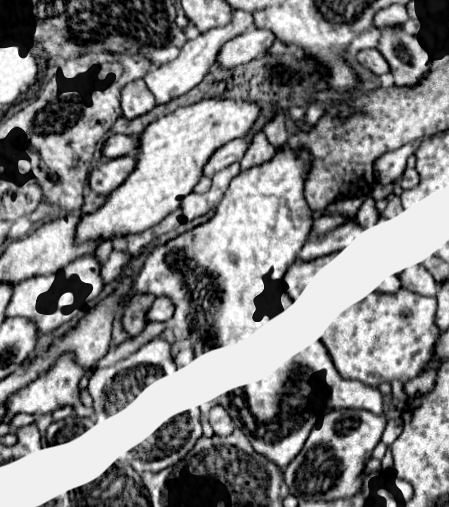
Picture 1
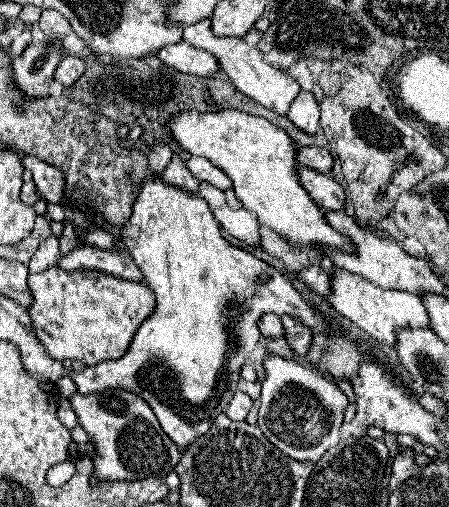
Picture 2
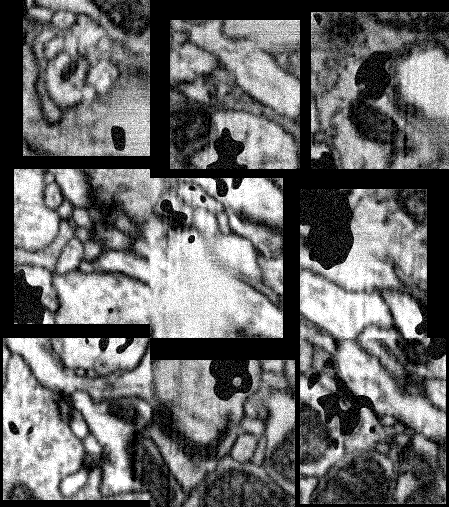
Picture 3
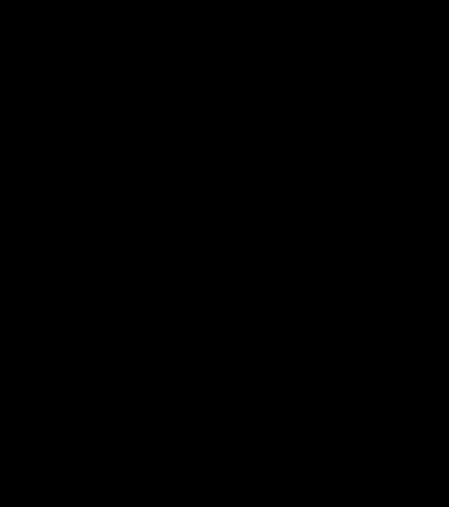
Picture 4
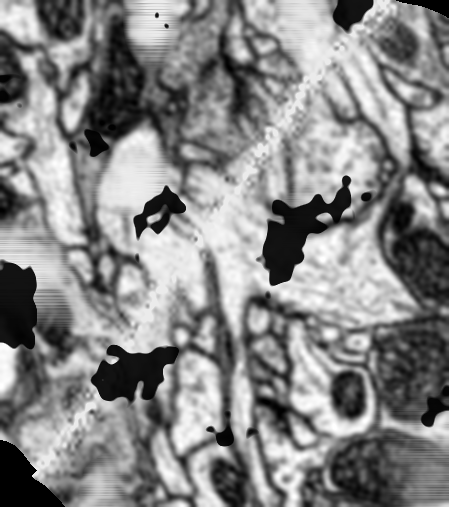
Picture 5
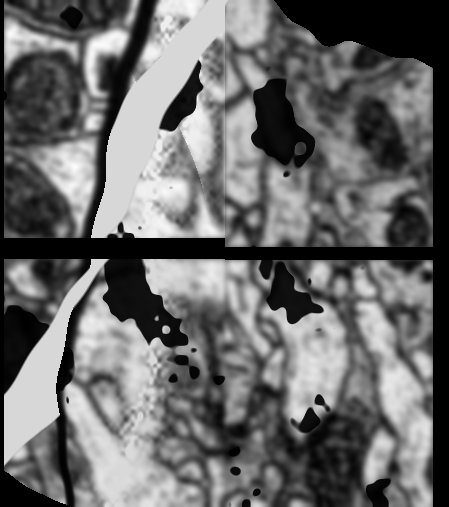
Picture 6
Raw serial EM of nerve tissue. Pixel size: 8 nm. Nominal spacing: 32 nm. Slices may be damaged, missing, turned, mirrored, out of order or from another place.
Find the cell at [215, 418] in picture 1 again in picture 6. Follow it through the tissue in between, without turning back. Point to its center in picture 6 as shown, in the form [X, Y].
[95, 121]

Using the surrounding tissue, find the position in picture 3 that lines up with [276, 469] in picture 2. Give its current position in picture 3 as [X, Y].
[282, 506]

